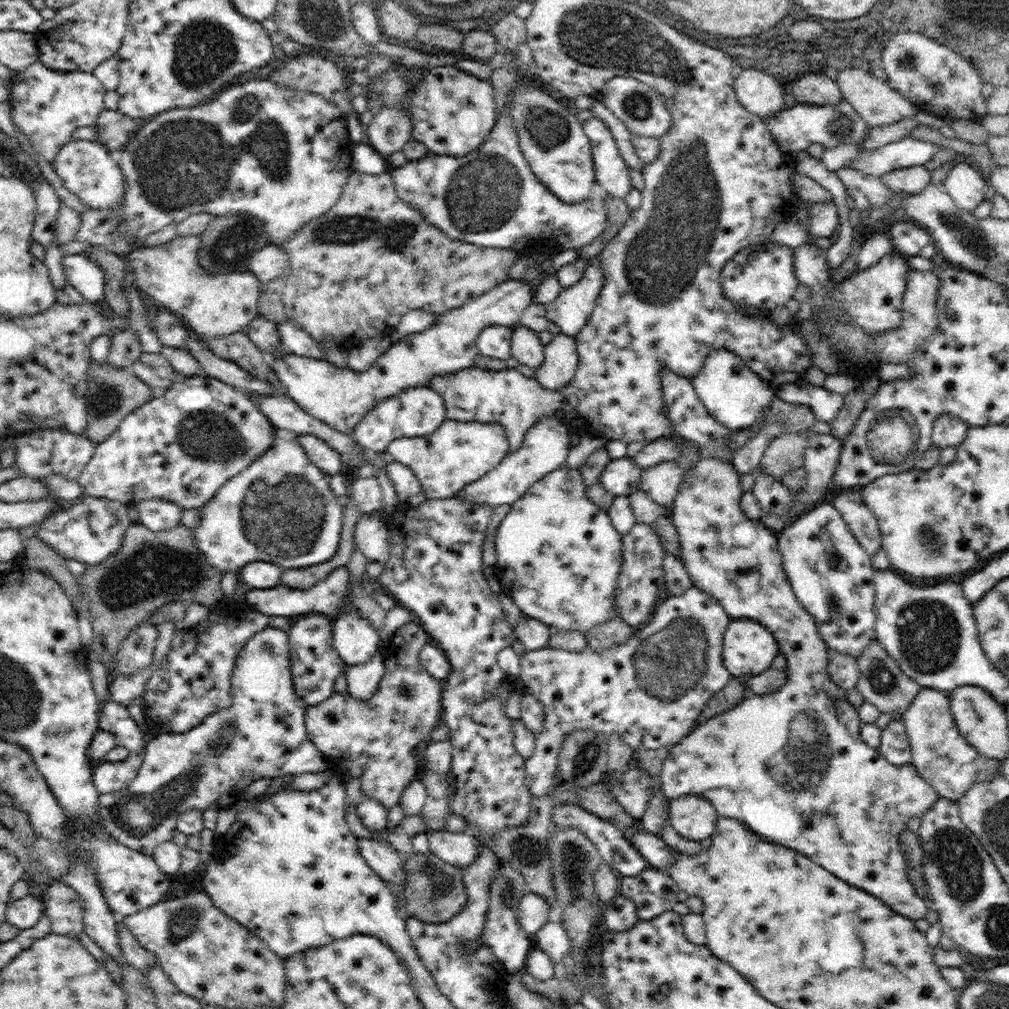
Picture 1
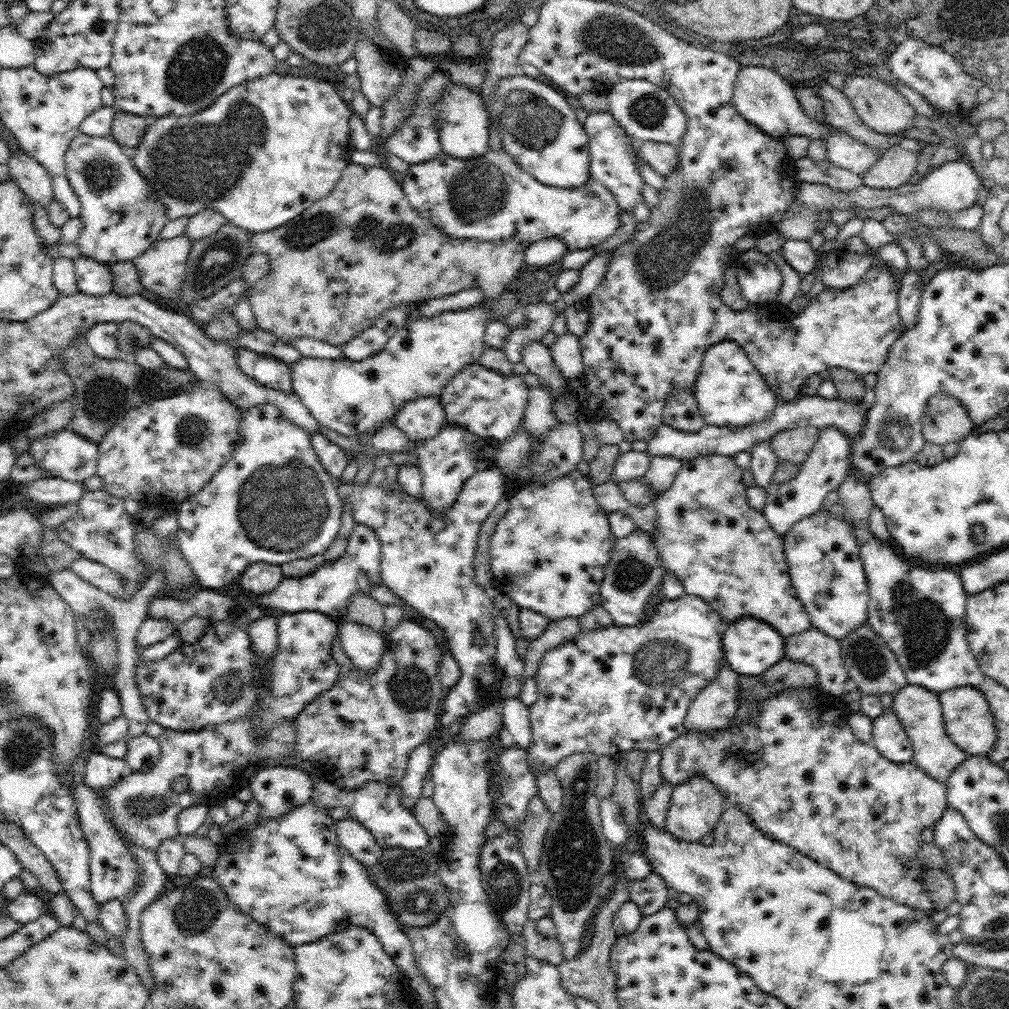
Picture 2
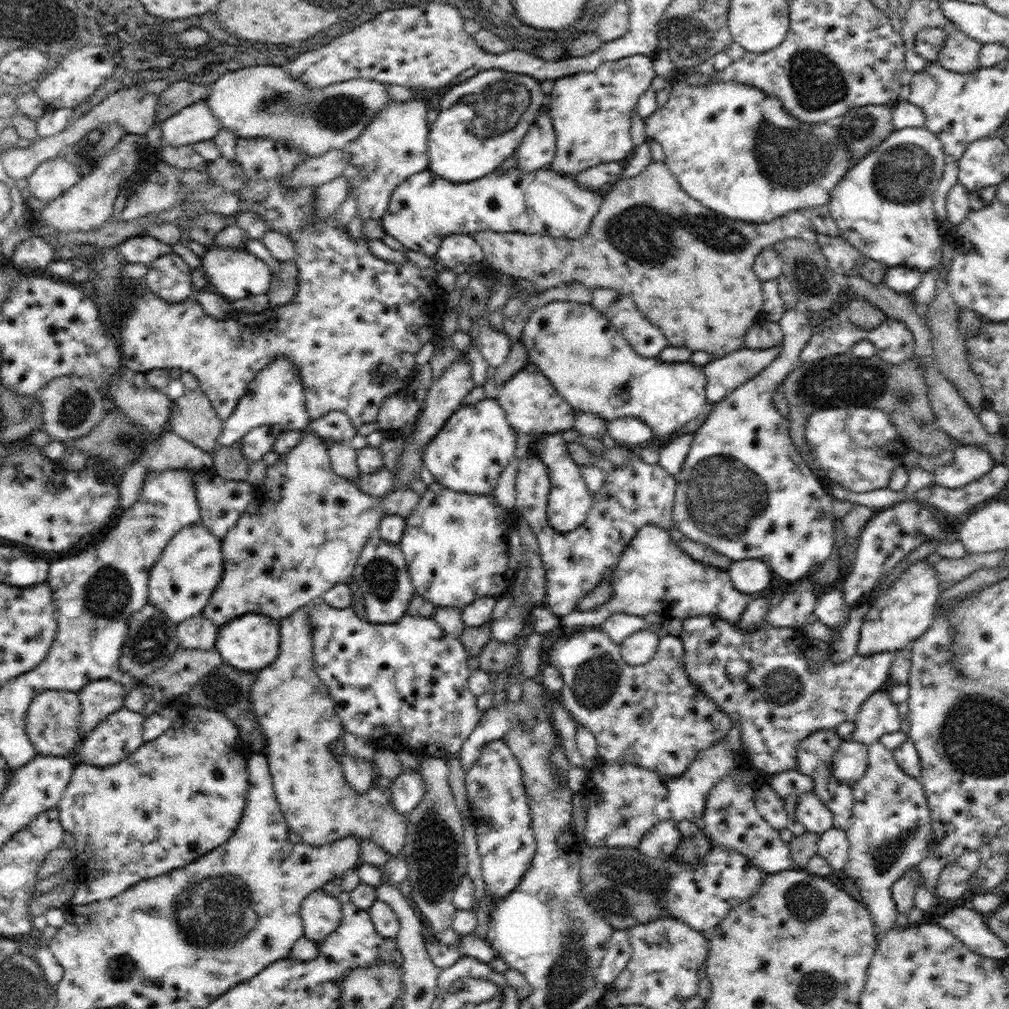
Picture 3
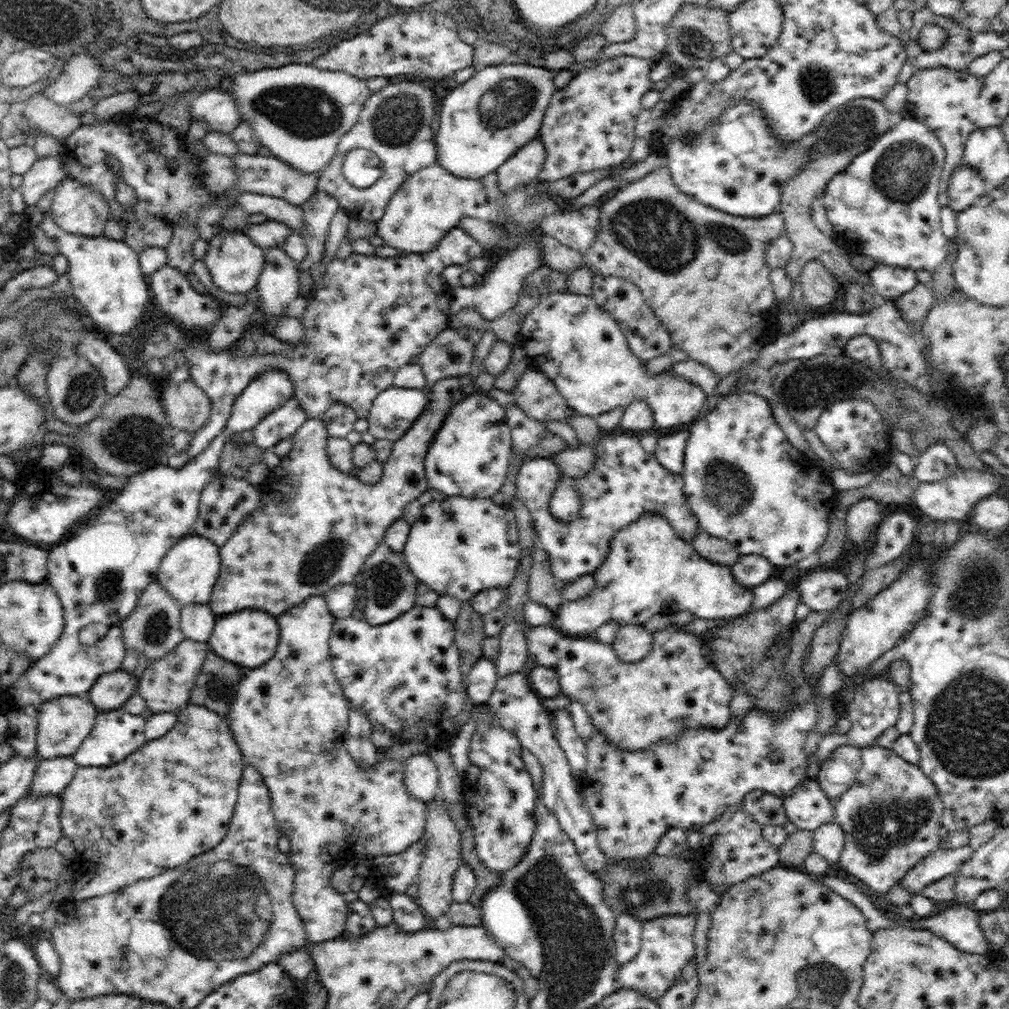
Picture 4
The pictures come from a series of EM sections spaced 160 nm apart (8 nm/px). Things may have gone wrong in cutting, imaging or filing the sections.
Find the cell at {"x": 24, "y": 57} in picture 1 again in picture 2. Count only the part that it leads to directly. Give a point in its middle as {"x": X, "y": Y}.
{"x": 9, "y": 50}

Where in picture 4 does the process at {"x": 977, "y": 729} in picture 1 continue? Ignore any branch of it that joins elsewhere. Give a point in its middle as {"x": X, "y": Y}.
{"x": 64, "y": 723}

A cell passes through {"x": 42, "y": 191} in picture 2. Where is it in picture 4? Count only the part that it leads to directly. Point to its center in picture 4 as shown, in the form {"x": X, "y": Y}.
{"x": 987, "y": 151}

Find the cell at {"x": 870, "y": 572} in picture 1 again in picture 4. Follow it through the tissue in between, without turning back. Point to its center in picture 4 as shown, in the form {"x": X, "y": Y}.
{"x": 190, "y": 571}

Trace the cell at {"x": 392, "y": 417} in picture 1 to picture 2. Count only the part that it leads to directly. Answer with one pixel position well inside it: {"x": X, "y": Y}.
{"x": 422, "y": 419}

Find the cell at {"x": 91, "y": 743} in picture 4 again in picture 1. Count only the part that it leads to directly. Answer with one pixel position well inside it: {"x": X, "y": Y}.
{"x": 893, "y": 745}

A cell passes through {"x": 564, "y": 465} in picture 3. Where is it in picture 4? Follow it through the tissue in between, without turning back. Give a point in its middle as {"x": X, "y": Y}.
{"x": 566, "y": 504}

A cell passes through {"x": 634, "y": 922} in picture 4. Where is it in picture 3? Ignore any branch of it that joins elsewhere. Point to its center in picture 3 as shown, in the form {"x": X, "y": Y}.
{"x": 618, "y": 956}

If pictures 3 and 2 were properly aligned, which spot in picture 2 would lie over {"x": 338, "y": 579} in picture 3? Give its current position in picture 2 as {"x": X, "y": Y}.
{"x": 670, "y": 579}

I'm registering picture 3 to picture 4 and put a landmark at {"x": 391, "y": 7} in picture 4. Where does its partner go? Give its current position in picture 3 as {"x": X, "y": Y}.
{"x": 391, "y": 7}

